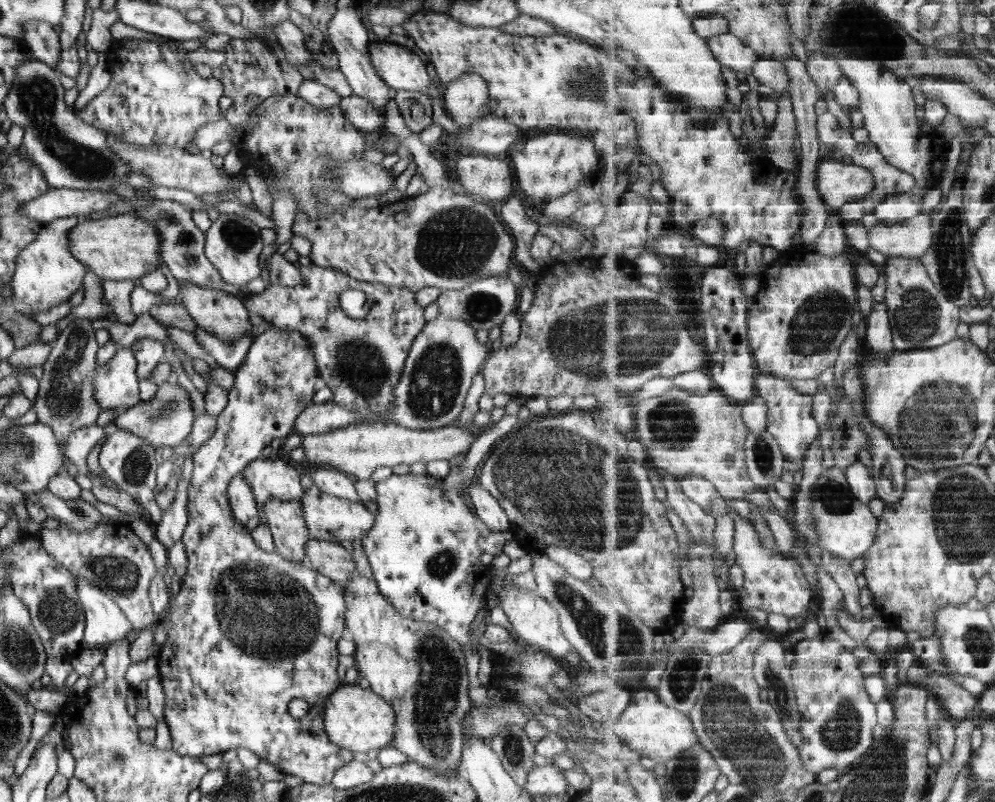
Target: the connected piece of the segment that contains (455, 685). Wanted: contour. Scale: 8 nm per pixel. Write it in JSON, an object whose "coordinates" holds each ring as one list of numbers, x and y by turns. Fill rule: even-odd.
{"coordinates":[[356,572,346,584,346,587,352,594,352,605,348,608,348,612,346,612,344,616,344,626,351,634,350,640,356,644,356,650,353,654,353,657,356,660,355,666,358,669,359,675,366,681,366,684,368,685,367,688,376,693,376,695,387,700,387,703,392,706,392,710,395,712,395,731,392,746,398,749,398,751,404,753,404,755,408,757,409,762,418,763,422,768,434,771,436,774,452,773,452,771,456,771,456,769,458,769,458,763,460,763,461,760,461,751,463,750,463,718,471,710,471,700,468,695,468,690,471,687,471,684,466,669,467,660,462,646,454,641,448,633,442,631,442,629,433,623,414,621,408,617,400,615,400,613,388,603,386,598,382,596,374,579,367,579]]}

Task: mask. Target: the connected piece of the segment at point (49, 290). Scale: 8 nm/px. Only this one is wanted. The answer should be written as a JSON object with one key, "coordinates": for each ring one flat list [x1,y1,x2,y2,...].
{"coordinates":[[76,216,58,218,43,224,36,238,23,248,16,260,16,272,10,282,11,303,18,311,27,316,30,312,42,312,57,304,69,300,83,287,85,267,76,260,68,246,69,230,79,223,81,218]]}

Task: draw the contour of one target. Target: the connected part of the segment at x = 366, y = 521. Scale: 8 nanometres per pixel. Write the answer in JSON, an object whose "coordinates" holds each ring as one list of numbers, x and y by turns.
{"coordinates":[[301,475,303,496,300,498,302,514,307,524,310,539,330,541,333,543,344,540,360,540,373,527,375,515,366,509,362,502,354,502,324,494,314,483,311,475]]}

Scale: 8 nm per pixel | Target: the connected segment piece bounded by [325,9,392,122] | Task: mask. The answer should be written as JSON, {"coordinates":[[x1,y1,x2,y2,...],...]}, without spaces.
{"coordinates":[[339,9,329,20,325,33,329,36,338,54,339,69,346,77,353,94,366,99,374,108,377,108,381,114,384,114,384,122,386,122,387,104,391,101,392,90,380,78,380,75,377,74,376,69,372,66,371,56,369,55,370,36,368,36,368,32,356,11]]}

